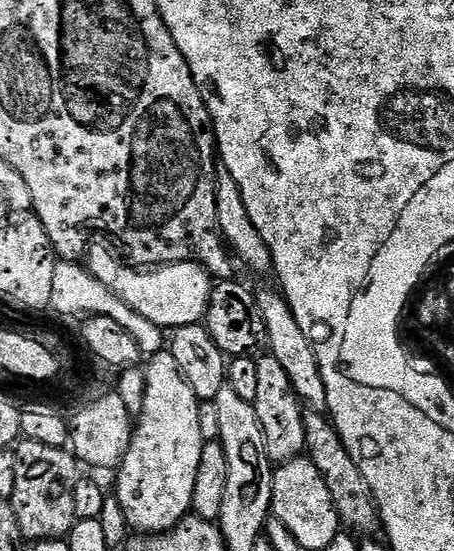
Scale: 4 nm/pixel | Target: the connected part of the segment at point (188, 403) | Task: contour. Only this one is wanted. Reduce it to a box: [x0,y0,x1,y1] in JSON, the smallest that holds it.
[116,348,203,534]

